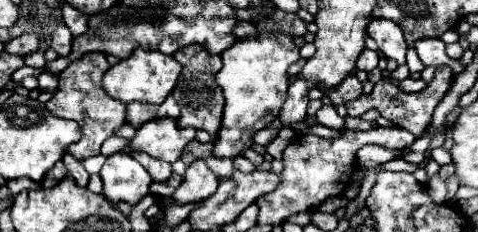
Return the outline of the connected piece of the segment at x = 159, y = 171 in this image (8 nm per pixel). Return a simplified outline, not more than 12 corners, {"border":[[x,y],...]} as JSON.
{"border":[[132,153],[154,181],[172,175],[170,163],[158,161],[146,153]]}

